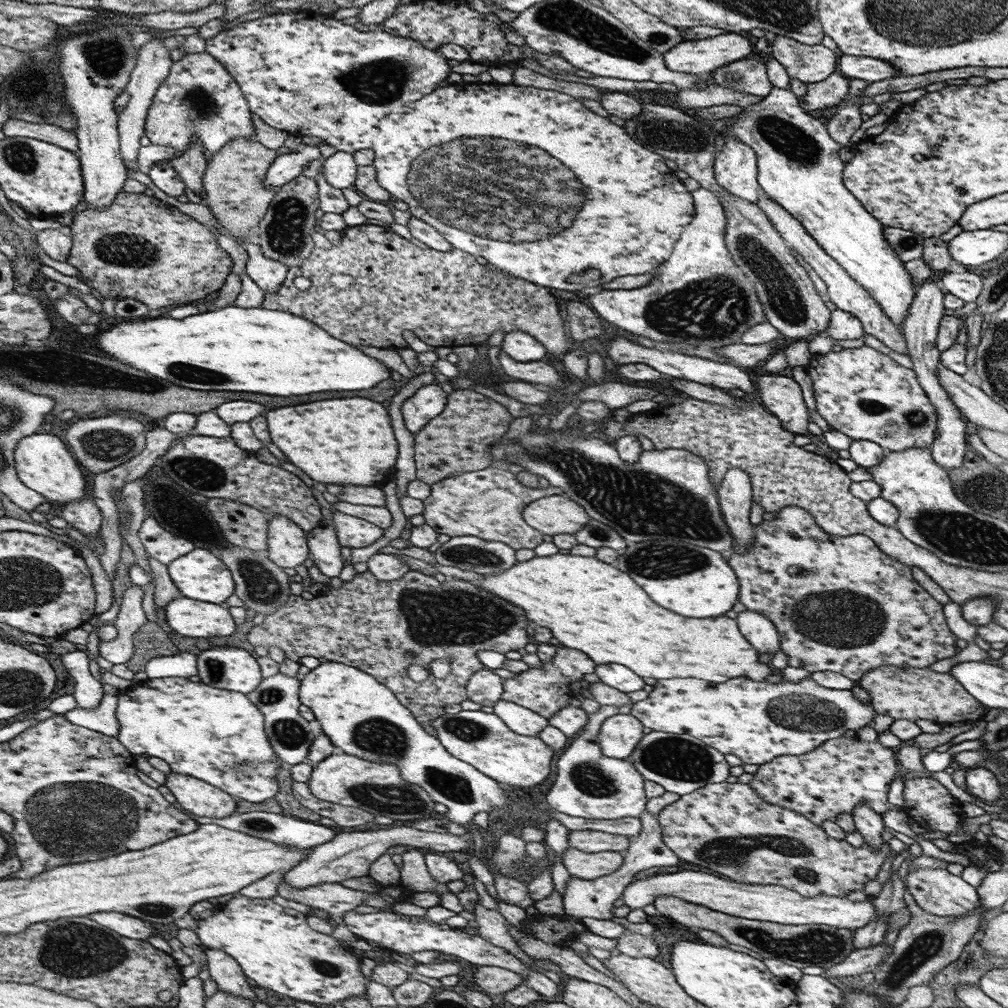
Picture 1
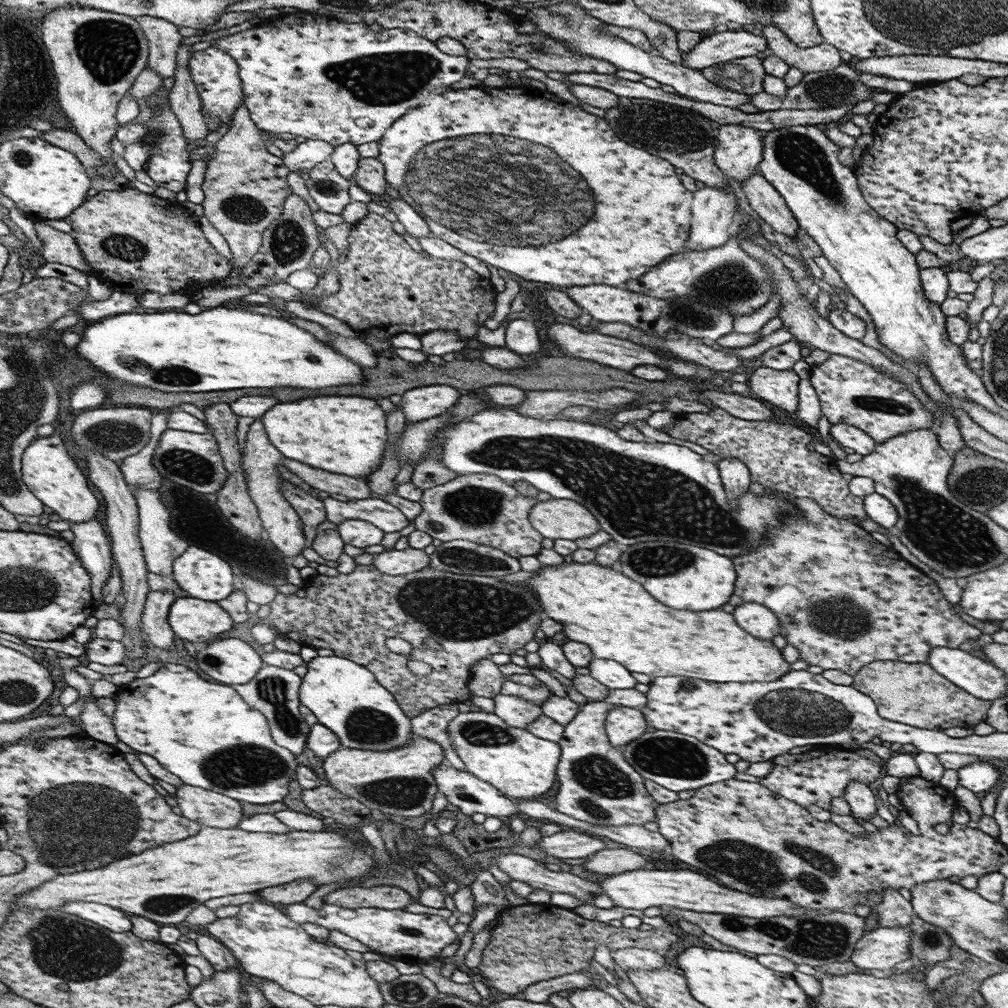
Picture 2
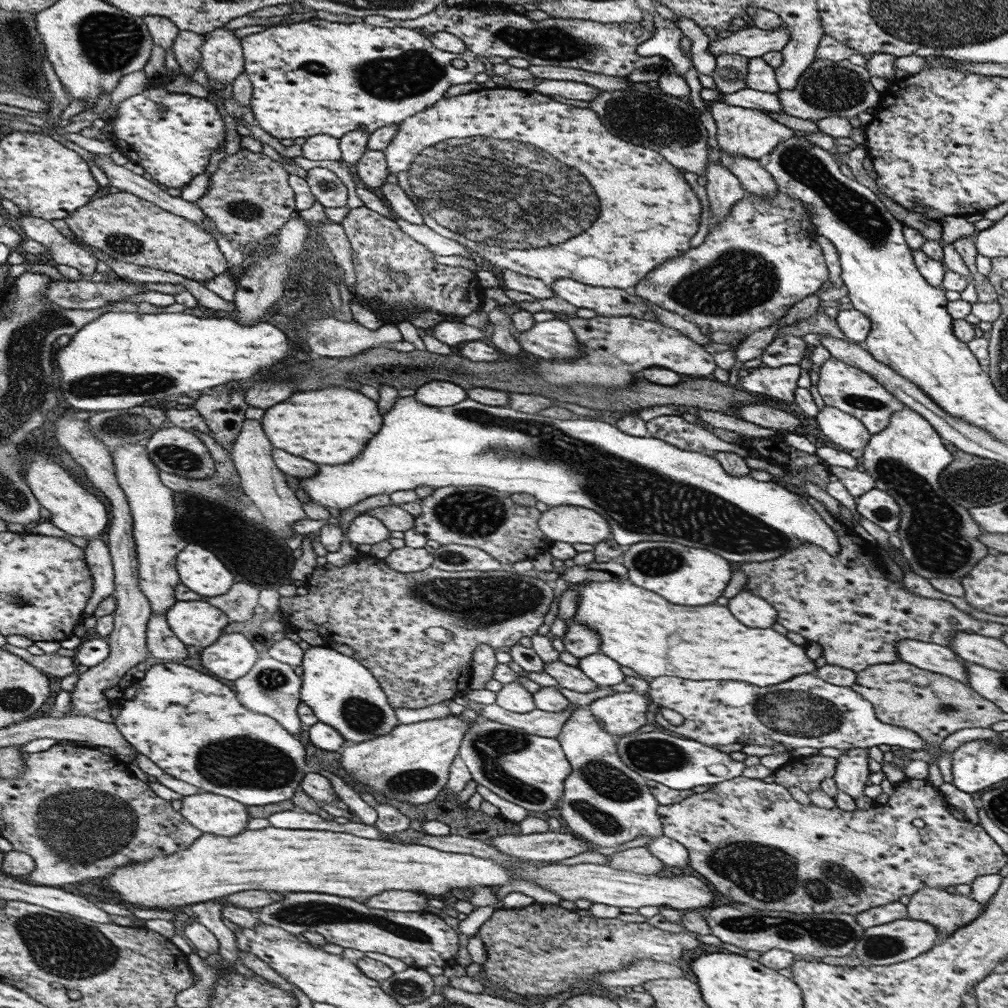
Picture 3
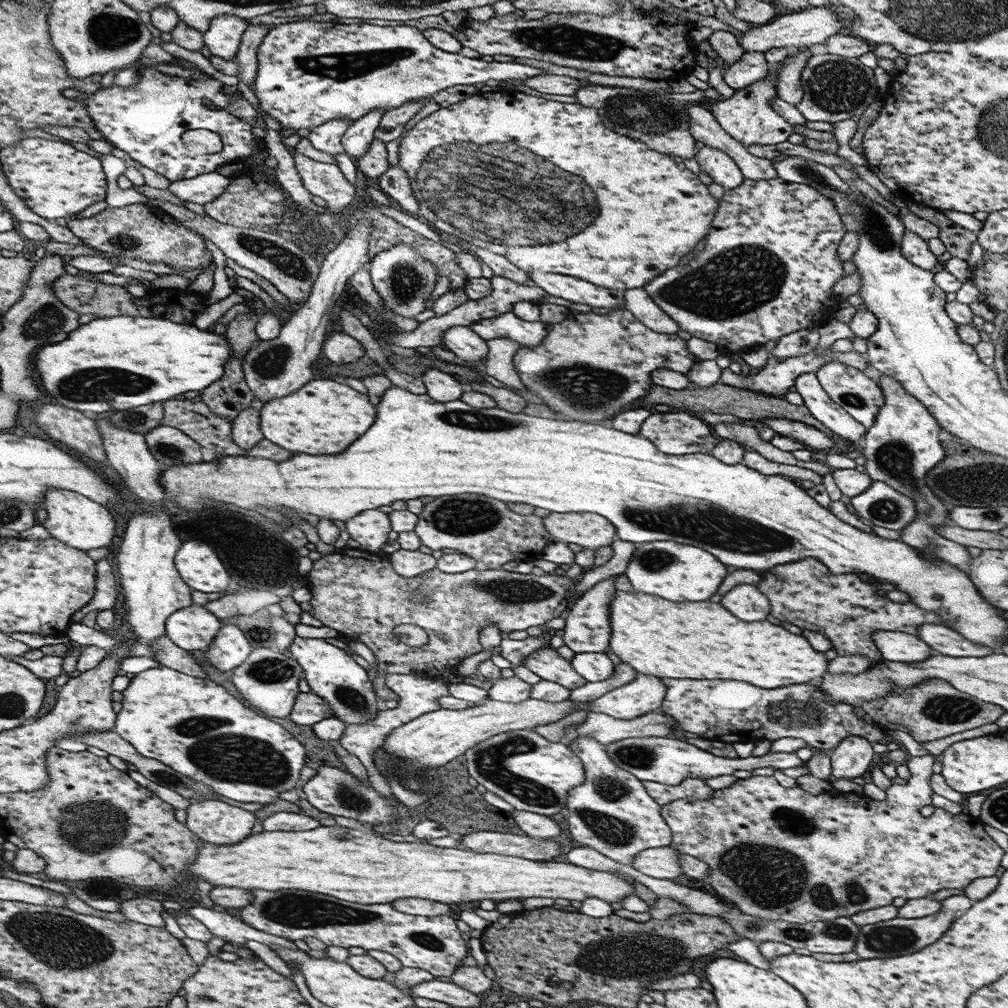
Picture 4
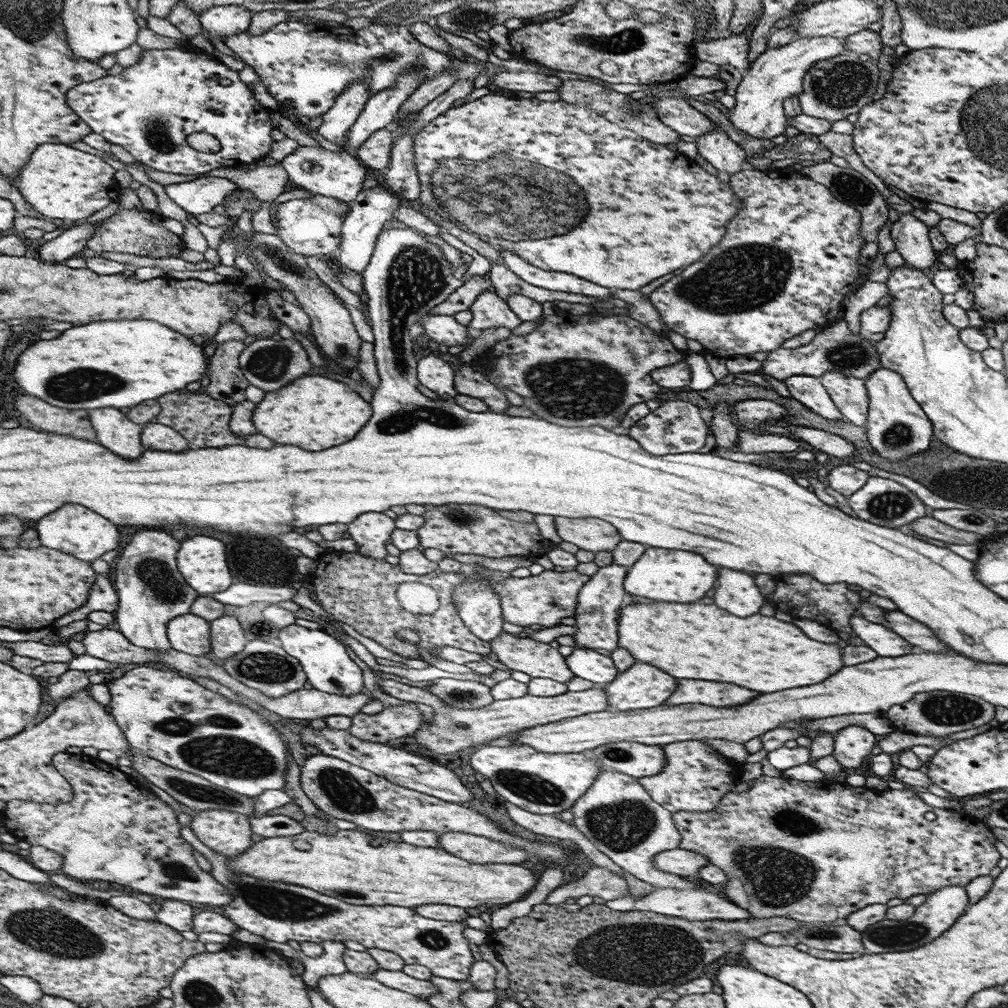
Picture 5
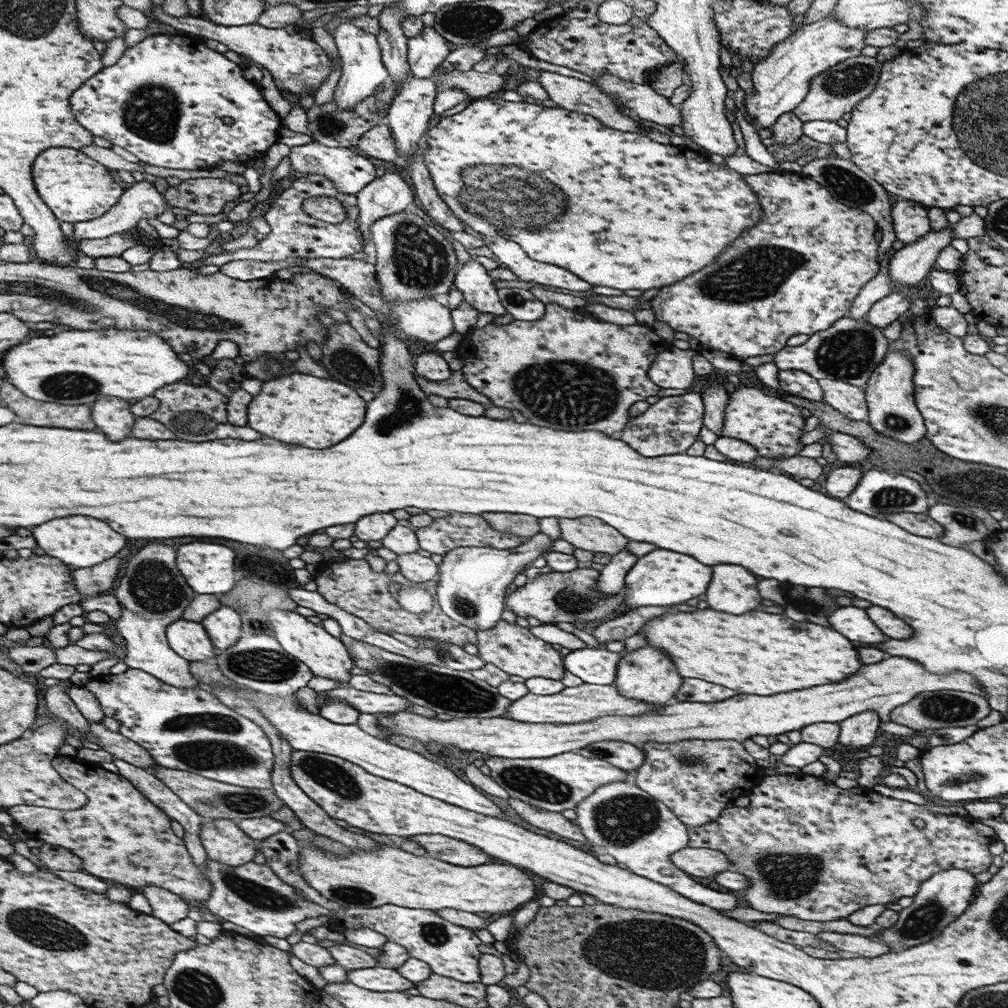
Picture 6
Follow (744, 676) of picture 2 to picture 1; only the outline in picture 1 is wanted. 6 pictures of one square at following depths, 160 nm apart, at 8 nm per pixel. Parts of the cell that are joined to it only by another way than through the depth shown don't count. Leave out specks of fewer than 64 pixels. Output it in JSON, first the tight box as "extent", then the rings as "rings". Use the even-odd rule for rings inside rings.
{"extent":[477,551,775,682],"rings":[[[561,551],[484,576],[477,587],[524,608],[528,620],[550,628],[563,646],[588,652],[596,664],[624,664],[632,672],[656,680],[692,676],[724,682],[746,676],[746,679],[764,681],[775,672],[771,664],[758,660],[760,652],[744,640],[736,620],[726,616],[696,620],[674,614],[652,602],[626,572],[596,556],[572,556]]]}

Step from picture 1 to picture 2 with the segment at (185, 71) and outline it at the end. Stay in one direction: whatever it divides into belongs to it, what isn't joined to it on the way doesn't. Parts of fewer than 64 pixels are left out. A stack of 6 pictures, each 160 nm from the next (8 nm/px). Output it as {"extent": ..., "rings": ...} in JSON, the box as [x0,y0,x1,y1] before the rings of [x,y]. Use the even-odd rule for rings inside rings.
{"extent":[189,46,244,128],"rings":[[[214,46],[205,50],[194,51],[189,60],[192,80],[195,81],[196,88],[199,91],[200,100],[203,101],[203,112],[212,113],[218,116],[220,120],[219,128],[228,122],[231,126],[231,120],[234,114],[244,104],[242,77],[239,75],[239,61],[230,56],[223,49]]]}

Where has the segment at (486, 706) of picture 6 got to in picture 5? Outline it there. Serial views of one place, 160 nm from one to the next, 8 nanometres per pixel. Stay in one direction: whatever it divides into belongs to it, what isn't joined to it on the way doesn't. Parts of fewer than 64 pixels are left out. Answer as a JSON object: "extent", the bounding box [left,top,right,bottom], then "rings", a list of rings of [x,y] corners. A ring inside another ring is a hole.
{"extent":[420,678,495,708],"rings":[[[436,678],[432,682],[424,682],[420,687],[435,694],[449,708],[484,708],[495,702],[490,694],[490,687],[474,680],[457,680],[452,678]]]}

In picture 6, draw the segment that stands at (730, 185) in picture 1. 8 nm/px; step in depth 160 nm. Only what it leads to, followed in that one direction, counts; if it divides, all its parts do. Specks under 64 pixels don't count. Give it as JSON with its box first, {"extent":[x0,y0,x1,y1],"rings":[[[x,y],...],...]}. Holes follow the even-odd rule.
{"extent":[745,15,867,128],"rings":[[[832,15],[808,23],[788,39],[779,42],[764,60],[754,65],[751,72],[754,95],[747,95],[745,108],[758,124],[770,128],[779,116],[793,111],[807,95],[810,81],[817,74],[844,60],[856,57],[866,46],[867,30],[849,27]]]}

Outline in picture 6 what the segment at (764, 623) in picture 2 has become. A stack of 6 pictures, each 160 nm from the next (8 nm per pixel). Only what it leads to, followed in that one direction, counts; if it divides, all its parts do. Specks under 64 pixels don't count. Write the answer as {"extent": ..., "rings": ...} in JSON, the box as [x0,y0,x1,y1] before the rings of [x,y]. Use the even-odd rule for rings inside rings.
{"extent":[706,564,760,614],"rings":[[[718,564],[716,580],[706,592],[706,602],[710,608],[728,614],[744,614],[760,604],[760,594],[756,588],[758,580],[746,568],[736,564]]]}

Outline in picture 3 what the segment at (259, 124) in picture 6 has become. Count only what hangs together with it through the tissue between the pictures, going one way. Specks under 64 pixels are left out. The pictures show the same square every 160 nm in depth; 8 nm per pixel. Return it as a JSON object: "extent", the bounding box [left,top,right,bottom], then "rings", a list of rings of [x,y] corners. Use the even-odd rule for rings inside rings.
{"extent":[108,72,226,189],"rings":[[[167,72],[164,78],[148,82],[140,94],[121,100],[116,107],[116,114],[108,120],[108,123],[112,124],[113,128],[112,141],[124,156],[127,156],[134,164],[142,166],[145,172],[149,172],[160,184],[168,188],[181,189],[193,179],[193,176],[198,176],[206,170],[206,164],[214,150],[225,147],[226,126],[216,107],[216,101],[210,102],[205,98],[168,91],[164,87],[168,76]],[[194,140],[204,146],[192,146]]]}

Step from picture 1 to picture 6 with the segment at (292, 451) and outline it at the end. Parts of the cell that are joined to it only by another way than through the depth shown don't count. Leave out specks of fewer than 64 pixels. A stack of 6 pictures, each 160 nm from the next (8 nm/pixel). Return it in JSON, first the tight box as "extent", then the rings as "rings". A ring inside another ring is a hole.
{"extent":[252,374,366,448],"rings":[[[290,374],[282,376],[280,380],[270,380],[264,382],[260,393],[252,400],[252,428],[264,436],[284,440],[286,444],[304,444],[306,448],[328,448],[344,438],[348,438],[362,422],[366,414],[366,402],[348,386],[326,380],[326,378],[316,378],[308,374]]]}

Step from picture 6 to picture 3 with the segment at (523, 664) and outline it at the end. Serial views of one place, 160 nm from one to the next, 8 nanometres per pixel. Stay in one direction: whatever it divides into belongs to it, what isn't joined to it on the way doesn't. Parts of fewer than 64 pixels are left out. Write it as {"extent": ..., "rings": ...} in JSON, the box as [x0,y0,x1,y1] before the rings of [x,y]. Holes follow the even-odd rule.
{"extent":[543,659,598,693],"rings":[[[560,659],[551,663],[544,663],[543,672],[555,678],[562,688],[582,693],[589,693],[598,688],[596,681],[592,680],[582,669],[560,662]]]}

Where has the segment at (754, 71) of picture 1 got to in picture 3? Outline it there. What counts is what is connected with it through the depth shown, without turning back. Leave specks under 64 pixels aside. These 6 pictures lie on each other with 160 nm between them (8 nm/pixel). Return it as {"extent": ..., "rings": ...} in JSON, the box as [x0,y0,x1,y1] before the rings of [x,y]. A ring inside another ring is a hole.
{"extent":[712,53,749,94],"rings":[[[722,53],[715,57],[717,65],[712,78],[720,92],[730,94],[747,87],[745,76],[749,58],[736,53]]]}

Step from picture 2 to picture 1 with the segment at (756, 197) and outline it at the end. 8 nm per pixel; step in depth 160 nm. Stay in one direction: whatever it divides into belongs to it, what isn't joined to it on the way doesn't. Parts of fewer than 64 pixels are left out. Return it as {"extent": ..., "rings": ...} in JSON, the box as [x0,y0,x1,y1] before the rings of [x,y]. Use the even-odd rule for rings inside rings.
{"extent":[755,192,910,356],"rings":[[[762,192],[760,198],[755,202],[758,208],[765,212],[765,215],[772,221],[774,228],[779,232],[779,235],[784,239],[787,247],[794,248],[810,266],[812,270],[824,280],[826,290],[830,300],[836,304],[838,309],[851,312],[856,318],[860,319],[863,329],[866,334],[875,337],[886,345],[886,347],[896,351],[899,354],[910,356],[908,344],[903,334],[902,325],[896,326],[882,312],[880,305],[870,296],[870,293],[862,288],[845,270],[838,264],[816,241],[806,229],[798,222],[790,212],[782,208],[777,202],[774,202],[766,193]]]}

